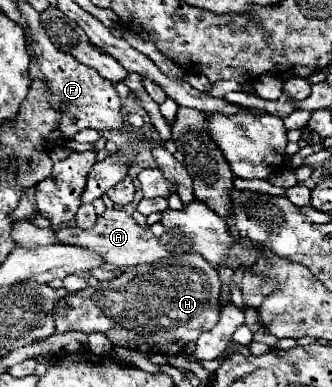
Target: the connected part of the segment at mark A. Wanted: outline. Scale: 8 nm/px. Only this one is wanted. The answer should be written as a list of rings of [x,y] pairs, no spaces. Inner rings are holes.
[[[108,209],[102,217],[98,217],[96,225],[90,231],[80,229],[80,227],[60,227],[56,231],[56,237],[64,245],[78,245],[78,247],[92,249],[92,251],[100,253],[106,259],[106,263],[116,265],[116,267],[154,263],[162,257],[170,257],[170,255],[176,255],[182,251],[178,245],[160,243],[160,239],[150,231],[150,227],[140,227],[132,219],[132,215],[128,215],[124,209]]]

